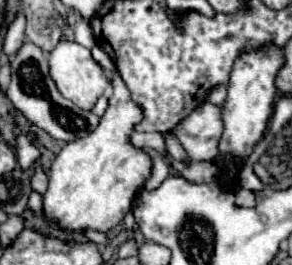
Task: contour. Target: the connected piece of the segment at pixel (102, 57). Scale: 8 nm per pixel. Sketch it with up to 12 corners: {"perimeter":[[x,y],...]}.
{"perimeter":[[98,45],[92,49],[92,55],[106,71],[114,69],[108,53]]}

